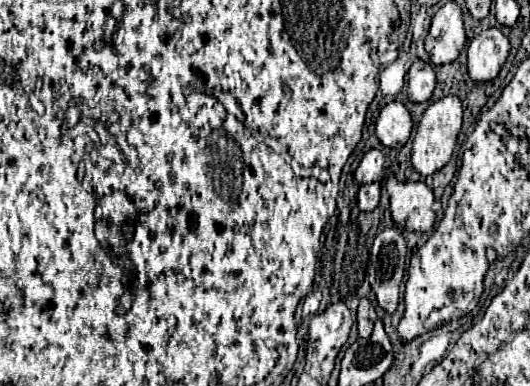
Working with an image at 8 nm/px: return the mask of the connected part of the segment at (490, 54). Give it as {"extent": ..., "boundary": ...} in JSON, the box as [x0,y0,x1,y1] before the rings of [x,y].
{"extent":[468,28,510,82],"boundary":[[[488,28],[478,34],[468,46],[468,74],[474,82],[496,78],[510,52],[508,38],[498,28]]]}

